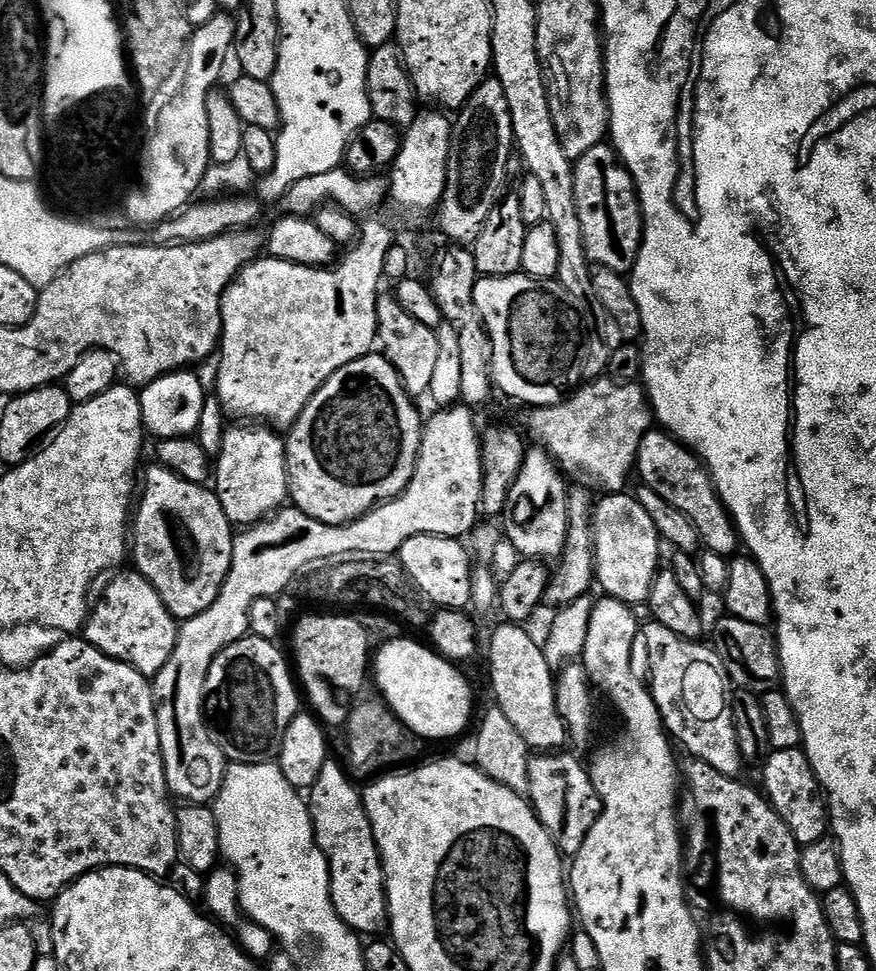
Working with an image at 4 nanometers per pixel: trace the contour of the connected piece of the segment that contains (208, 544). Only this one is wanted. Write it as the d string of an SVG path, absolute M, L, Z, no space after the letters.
M153 466L145 476L143 473L142 484L143 480L144 493L141 496L139 493L130 524L130 560L136 563L133 564L135 571L154 586L166 610L170 610L176 621L183 622L205 612L214 598L218 598L230 570L234 526L226 518L226 510L222 510L222 502L218 502L211 487L186 482L178 478L178 474L159 466Z

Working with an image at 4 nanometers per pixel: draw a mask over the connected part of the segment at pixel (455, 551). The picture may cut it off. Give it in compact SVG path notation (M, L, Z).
M415 536L401 546L398 563L425 598L437 609L467 609L472 603L474 556L463 539L450 536Z

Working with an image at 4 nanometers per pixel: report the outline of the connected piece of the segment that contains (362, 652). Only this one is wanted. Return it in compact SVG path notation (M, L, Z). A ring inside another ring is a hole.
M336 615L340 616L304 616L296 624L296 633L292 636L292 648L296 651L294 668L298 673L298 680L306 693L306 698L320 698L322 692L328 692L329 698L337 698L338 693L344 694L344 686L352 684L352 680L367 681L369 679L370 652L368 656L367 630L352 617L355 615Z

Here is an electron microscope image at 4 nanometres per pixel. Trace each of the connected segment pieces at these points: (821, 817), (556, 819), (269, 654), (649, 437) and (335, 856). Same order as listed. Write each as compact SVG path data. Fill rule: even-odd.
M800 748L773 751L764 761L762 771L764 771L763 795L772 809L784 819L790 834L794 834L796 843L803 846L825 839L830 832L828 802L806 753Z
M536 754L528 761L528 791L530 803L536 810L536 816L542 822L542 826L551 834L556 847L565 857L575 858L578 850L582 850L582 842L594 830L594 822L600 817L600 795L594 790L591 771L576 756L560 756L564 754Z
M249 634L243 640L226 646L222 654L214 658L208 671L204 695L204 721L208 724L208 733L211 734L212 741L222 750L225 761L232 764L273 763L282 750L282 742L290 722L301 711L302 696L298 691L293 669L289 661L288 664L284 661L283 654L276 647L271 640L263 640Z
M663 430L647 432L642 438L642 446L638 446L635 471L640 472L643 487L654 490L658 498L662 498L674 506L674 510L682 510L700 535L700 543L707 551L725 558L737 555L742 541L736 531L736 523L732 515L724 509L724 504L712 484L708 469L704 467L699 456L691 448L685 448L680 441Z
M329 758L318 774L318 782L310 790L312 825L318 846L328 857L330 890L334 910L353 932L375 937L385 931L388 919L388 898L384 891L384 867L374 838L372 819L364 809L361 789L348 781L348 776Z

